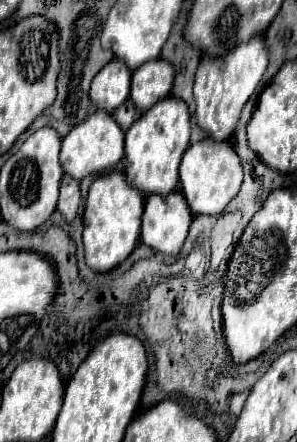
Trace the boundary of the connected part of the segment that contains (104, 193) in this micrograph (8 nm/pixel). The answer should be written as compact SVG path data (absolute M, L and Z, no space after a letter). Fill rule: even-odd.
M112 172L98 176L88 192L84 206L84 254L86 266L94 272L110 272L122 264L138 244L140 218L144 212L144 196L128 186L124 174Z

